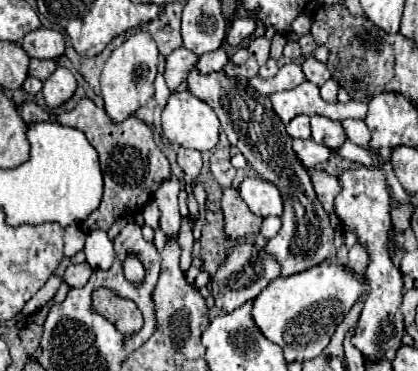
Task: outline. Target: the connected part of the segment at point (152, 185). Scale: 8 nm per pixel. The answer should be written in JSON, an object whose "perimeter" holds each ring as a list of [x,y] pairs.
{"perimeter":[[[81,98],[81,102],[71,112],[65,112],[59,116],[47,114],[35,102],[21,104],[19,114],[27,124],[55,120],[63,126],[77,128],[87,136],[91,146],[99,152],[101,170],[103,170],[103,178],[105,178],[105,192],[103,192],[101,206],[83,222],[85,232],[109,230],[117,218],[129,218],[129,216],[139,214],[143,210],[143,206],[153,200],[153,194],[159,188],[159,184],[171,178],[169,160],[153,142],[151,128],[145,122],[141,122],[137,116],[129,116],[125,122],[115,124],[109,120],[105,110],[95,106],[89,98]]]}

